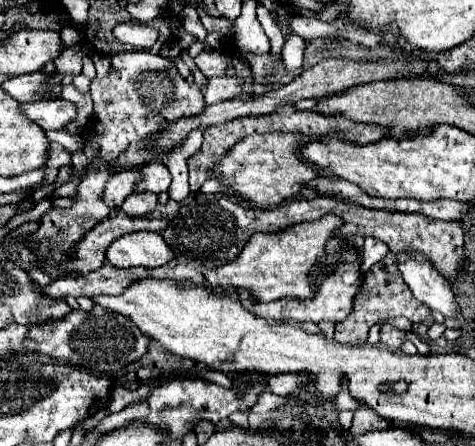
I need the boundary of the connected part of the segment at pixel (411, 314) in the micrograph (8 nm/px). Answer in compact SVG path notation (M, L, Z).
M391 252L381 262L371 266L369 272L365 274L363 290L355 298L353 312L349 314L349 318L345 318L345 322L337 322L335 324L335 338L337 338L337 342L343 342L343 344L365 344L371 326L375 326L377 322L383 322L387 318L395 318L395 316L405 316L413 324L427 324L427 326L431 326L435 322L433 316L431 316L431 310L423 302L413 298L409 286L401 278L401 272L397 270L395 254Z

